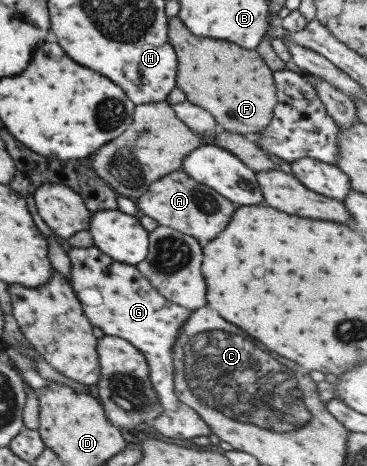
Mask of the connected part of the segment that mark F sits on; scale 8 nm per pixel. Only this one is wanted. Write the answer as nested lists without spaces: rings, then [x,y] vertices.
[[[172,17],[167,28],[169,41],[177,54],[177,83],[176,86],[184,92],[187,100],[202,106],[204,110],[210,110],[214,114],[216,122],[231,133],[246,135],[257,133],[265,129],[272,120],[274,107],[277,103],[277,89],[273,79],[273,71],[264,64],[264,60],[258,56],[256,50],[244,50],[240,46],[234,46],[235,42],[218,41],[214,42],[211,38],[194,38],[190,30],[181,21],[181,18]]]

